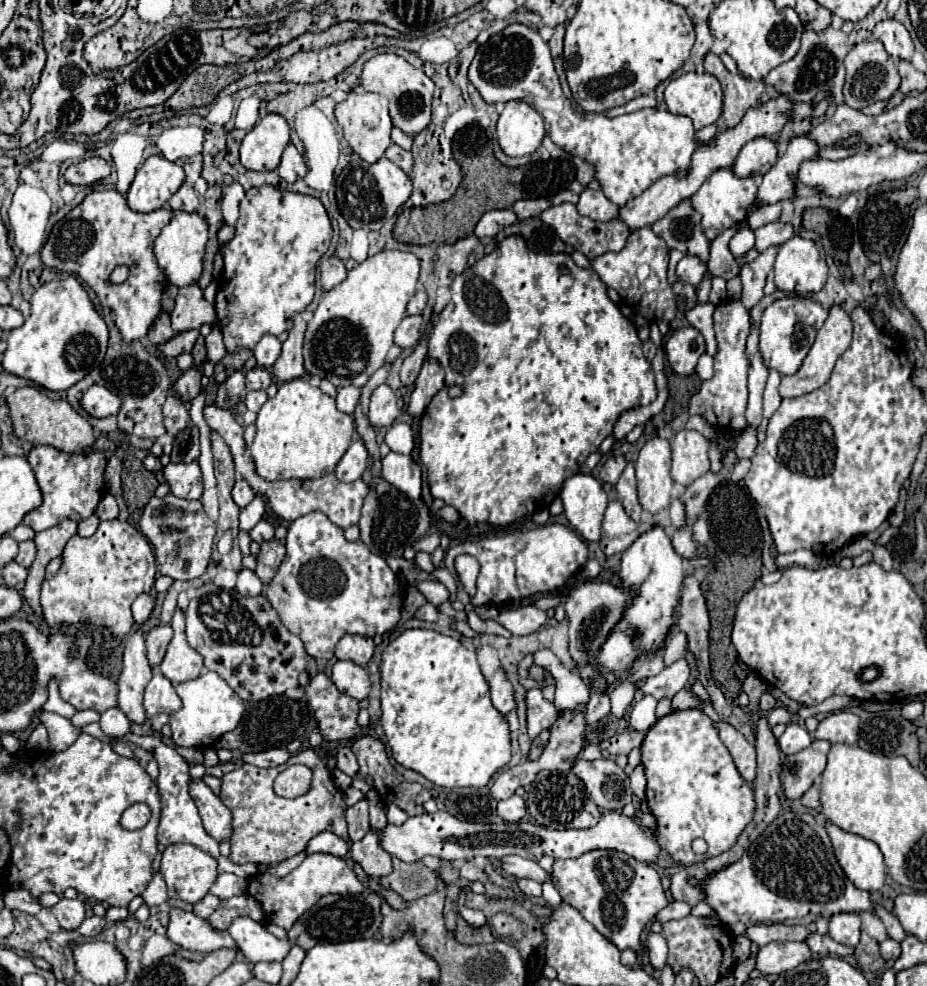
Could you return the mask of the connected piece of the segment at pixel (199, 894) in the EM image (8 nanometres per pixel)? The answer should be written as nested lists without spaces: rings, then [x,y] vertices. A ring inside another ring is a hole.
[[[171,844],[163,852],[161,876],[167,882],[171,898],[179,898],[183,902],[197,904],[209,892],[217,874],[219,874],[217,872],[217,860],[213,856],[209,856],[207,852],[191,846],[191,844]]]

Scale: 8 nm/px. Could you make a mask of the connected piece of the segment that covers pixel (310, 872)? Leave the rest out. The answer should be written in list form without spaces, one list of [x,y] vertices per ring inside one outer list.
[[[311,854],[307,856],[295,870],[291,870],[287,876],[277,878],[271,874],[257,874],[249,880],[247,890],[265,912],[267,922],[273,922],[285,930],[289,930],[295,920],[305,914],[321,896],[325,894],[359,894],[363,892],[363,884],[357,880],[353,868],[347,866],[347,862],[335,854]]]

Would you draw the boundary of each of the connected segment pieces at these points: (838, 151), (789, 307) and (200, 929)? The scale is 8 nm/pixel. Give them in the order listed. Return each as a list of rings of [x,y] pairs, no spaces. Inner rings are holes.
[[[855,146],[853,148],[821,148],[819,156],[827,158],[827,160],[843,160],[843,158],[847,158],[849,154],[855,154],[855,152],[857,152]]]
[[[787,296],[783,300],[773,302],[761,316],[761,334],[759,334],[759,354],[763,364],[769,370],[777,370],[779,374],[795,374],[803,364],[803,358],[809,354],[817,330],[827,320],[827,310],[799,296]]]
[[[171,908],[171,920],[167,928],[167,936],[181,948],[191,952],[209,954],[221,948],[239,950],[235,940],[225,930],[215,930],[211,924],[193,912],[185,912],[181,908]]]

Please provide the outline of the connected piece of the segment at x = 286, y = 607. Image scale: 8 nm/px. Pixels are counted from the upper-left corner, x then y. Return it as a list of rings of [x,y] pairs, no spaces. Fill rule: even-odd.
[[[309,512],[299,520],[291,522],[287,532],[287,554],[281,562],[273,582],[267,588],[267,598],[277,610],[281,622],[303,640],[305,650],[313,658],[333,658],[337,642],[345,634],[361,634],[373,638],[375,634],[385,634],[393,630],[401,618],[403,592],[395,572],[387,562],[373,554],[361,540],[349,542],[343,530],[335,526],[323,512]]]

